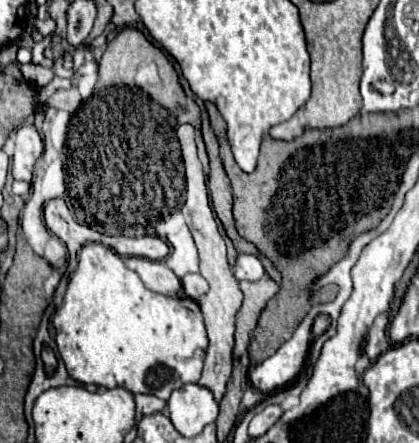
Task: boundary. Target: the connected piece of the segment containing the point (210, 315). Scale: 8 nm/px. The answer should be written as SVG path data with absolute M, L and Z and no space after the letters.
M183 124L177 130L177 138L181 144L181 152L183 152L183 162L185 162L185 174L187 174L187 200L183 206L183 216L187 226L191 228L191 234L195 238L195 244L199 248L199 258L201 258L201 276L209 282L209 292L203 294L199 298L199 306L201 312L205 316L205 328L209 334L209 350L207 350L207 358L205 358L205 368L199 380L199 386L211 390L211 394L215 396L217 402L221 402L223 394L225 394L225 386L227 380L231 376L233 370L233 332L235 332L235 314L241 308L243 302L243 292L239 290L239 282L233 276L233 270L227 262L227 250L225 250L225 240L219 234L213 210L209 206L209 192L206 186L205 174L203 174L203 166L197 158L197 146L193 140L193 126L191 124Z

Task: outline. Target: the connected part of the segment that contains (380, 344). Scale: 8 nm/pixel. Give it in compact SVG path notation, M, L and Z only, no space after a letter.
M383 312L375 318L371 330L369 330L369 344L367 344L367 356L375 360L381 352L389 350L389 338L387 338L387 324L391 320L389 312Z

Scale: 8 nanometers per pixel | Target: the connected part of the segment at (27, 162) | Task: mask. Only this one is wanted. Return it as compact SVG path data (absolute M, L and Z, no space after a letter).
M25 124L23 128L19 128L15 132L15 154L11 160L13 178L31 182L33 166L41 156L41 152L43 152L43 142L39 132L31 124Z

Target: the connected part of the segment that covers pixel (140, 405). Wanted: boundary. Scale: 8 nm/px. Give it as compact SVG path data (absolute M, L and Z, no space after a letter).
M135 394L136 404L136 421L141 420L145 414L155 414L155 412L161 412L165 408L165 400L159 400L157 396L151 396L151 394Z

